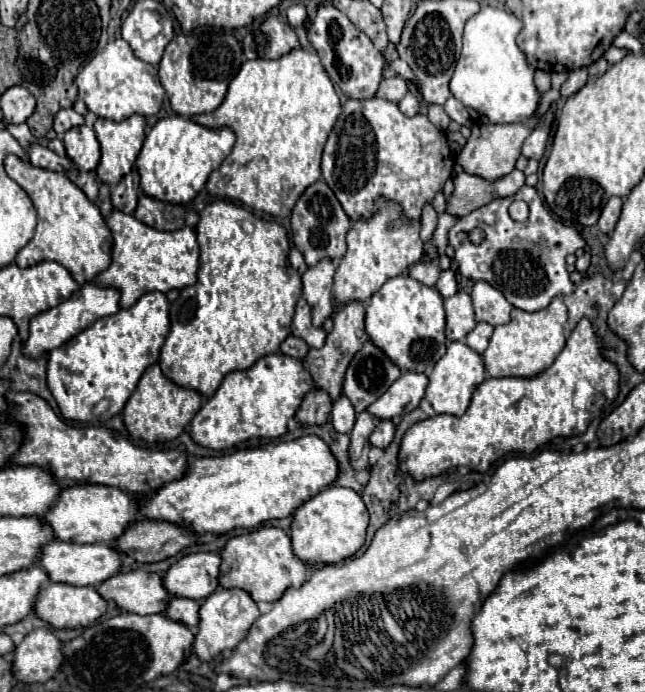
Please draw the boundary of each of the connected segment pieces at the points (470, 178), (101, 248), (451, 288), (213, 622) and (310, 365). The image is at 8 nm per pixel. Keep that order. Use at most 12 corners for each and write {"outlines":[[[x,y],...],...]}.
{"outlines":[[[453,167],[453,193],[445,213],[465,217],[525,185],[519,169],[501,179]],[[15,155],[5,171],[37,209],[21,269],[57,261],[79,285],[111,265],[99,207]],[[445,269],[435,289],[447,299],[457,293],[455,271]],[[243,589],[201,605],[193,651],[211,661],[235,649],[261,615]],[[365,305],[335,315],[321,349],[303,363],[331,399],[343,391],[349,361],[369,339]]]}

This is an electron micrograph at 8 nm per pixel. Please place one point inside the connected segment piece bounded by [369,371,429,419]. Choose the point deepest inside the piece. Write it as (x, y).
(404, 395)

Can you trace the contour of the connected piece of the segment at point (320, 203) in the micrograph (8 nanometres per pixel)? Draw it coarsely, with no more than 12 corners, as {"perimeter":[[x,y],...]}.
{"perimeter":[[323,179],[291,215],[293,245],[309,267],[337,261],[351,219]]}

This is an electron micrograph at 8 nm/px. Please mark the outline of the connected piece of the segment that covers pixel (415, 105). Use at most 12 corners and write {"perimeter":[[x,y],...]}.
{"perimeter":[[407,93],[399,101],[403,115],[419,113],[419,99],[415,93]]}

